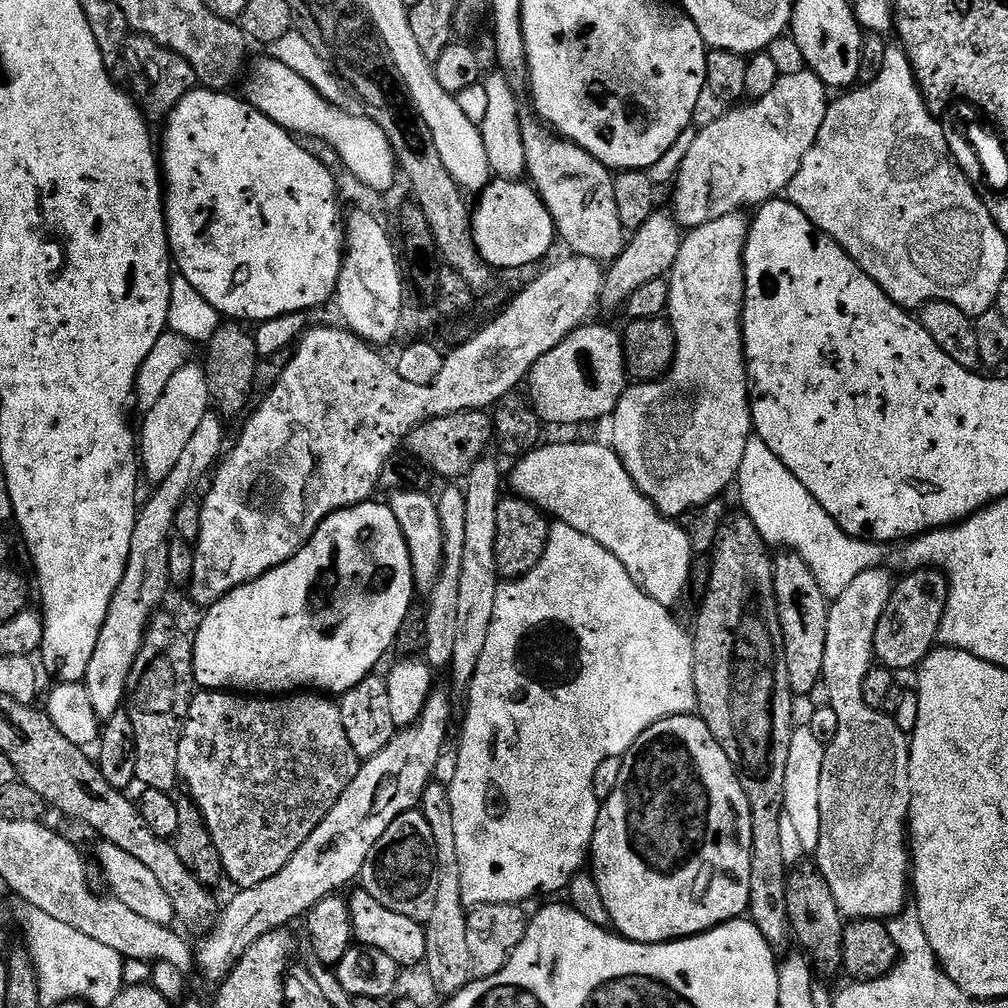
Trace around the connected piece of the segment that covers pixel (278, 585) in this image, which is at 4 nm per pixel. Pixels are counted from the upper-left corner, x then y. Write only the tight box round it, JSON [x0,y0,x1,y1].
[194,502,417,698]

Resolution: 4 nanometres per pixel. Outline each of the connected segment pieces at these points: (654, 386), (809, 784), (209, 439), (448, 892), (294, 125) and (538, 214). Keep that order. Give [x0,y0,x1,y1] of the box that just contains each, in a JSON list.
[[610,212,754,518],[781,726,825,866],[82,411,226,722],[419,782,473,998],[242,56,398,192],[471,178,557,270]]

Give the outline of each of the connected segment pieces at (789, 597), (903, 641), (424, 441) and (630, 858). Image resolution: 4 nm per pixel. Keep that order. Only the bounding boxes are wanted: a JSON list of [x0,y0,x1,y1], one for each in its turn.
[[772,551,830,697],[874,568,948,674],[406,411,493,482],[590,714,750,944]]

